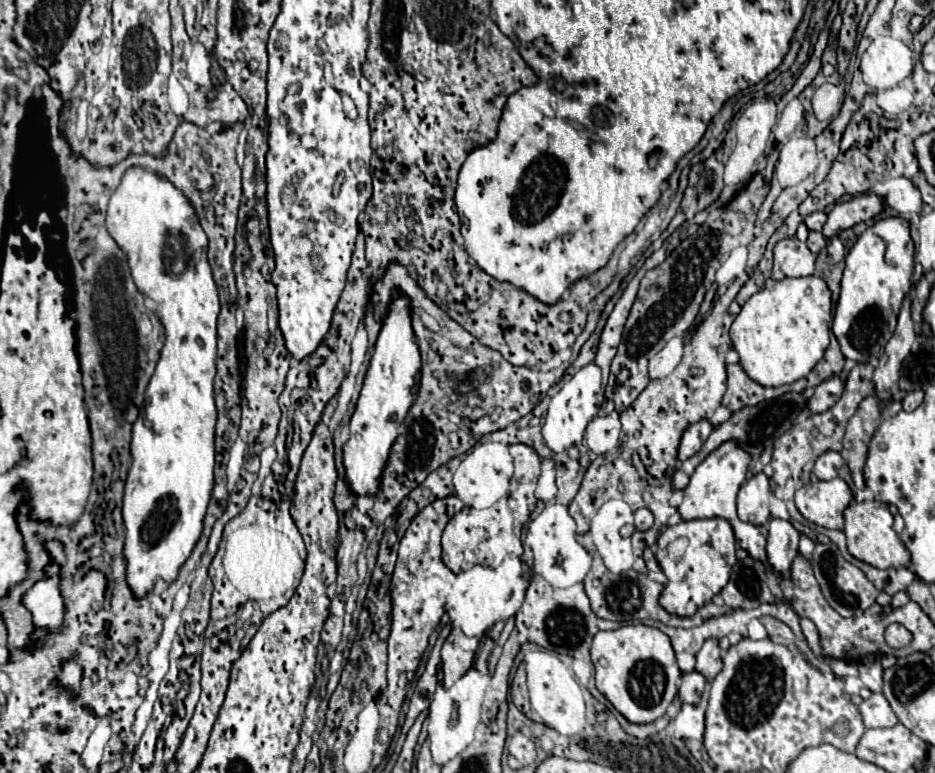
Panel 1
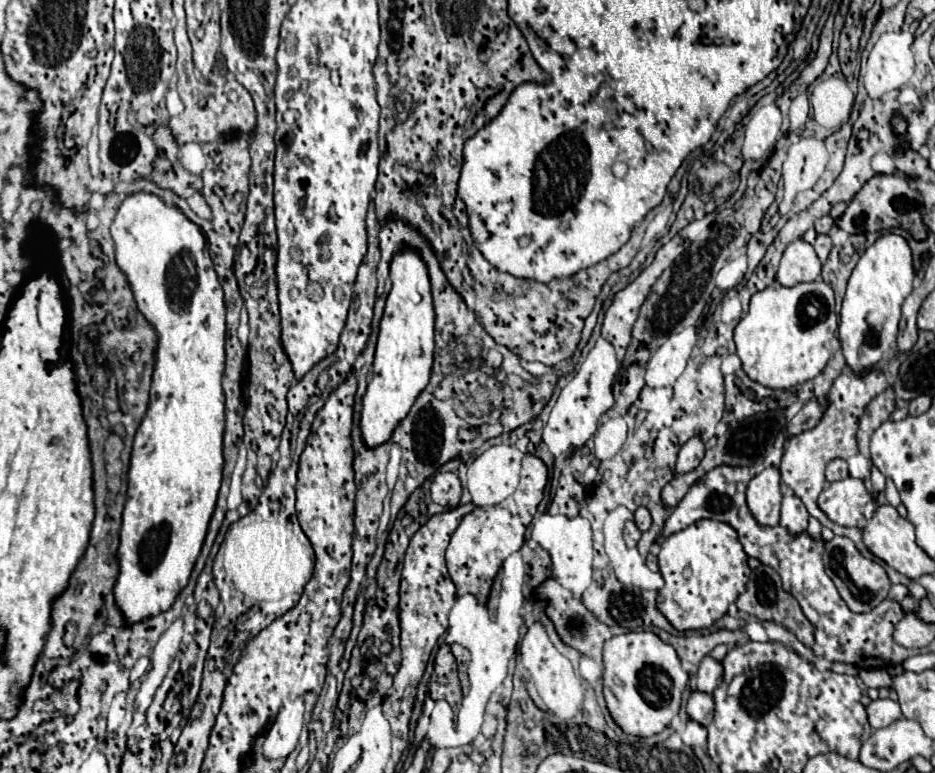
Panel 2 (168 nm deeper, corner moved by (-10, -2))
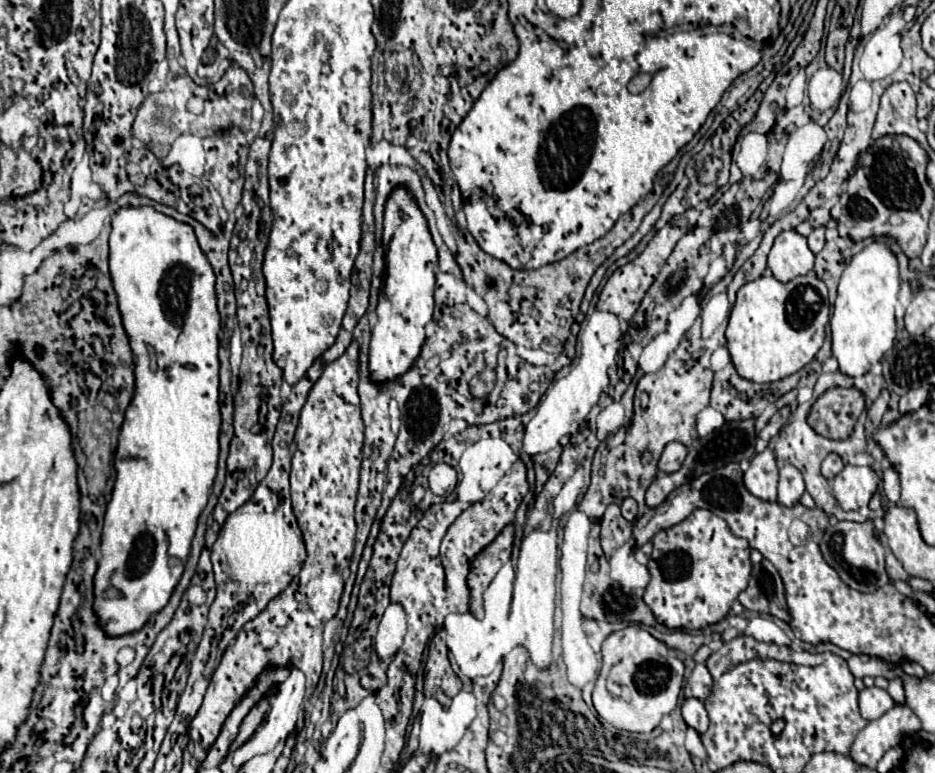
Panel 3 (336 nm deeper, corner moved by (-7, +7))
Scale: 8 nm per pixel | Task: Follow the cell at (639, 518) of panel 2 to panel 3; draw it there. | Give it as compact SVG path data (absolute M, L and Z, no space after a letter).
M627 497L623 501L623 505L621 505L621 513L623 513L623 517L627 521L635 521L637 519L637 501L631 499L631 497Z

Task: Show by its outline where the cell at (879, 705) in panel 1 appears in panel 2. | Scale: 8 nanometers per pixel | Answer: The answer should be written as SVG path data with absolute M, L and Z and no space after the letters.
M878 698L878 700L872 700L868 706L866 706L866 712L868 712L868 722L874 730L878 728L884 728L896 720L902 718L902 710L898 706L898 702L886 698Z

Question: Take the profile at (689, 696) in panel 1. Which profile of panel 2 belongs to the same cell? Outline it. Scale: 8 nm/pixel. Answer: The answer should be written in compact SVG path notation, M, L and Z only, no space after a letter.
M692 692L692 696L688 698L688 704L686 704L686 712L688 712L690 720L694 720L702 726L708 726L714 716L712 696L704 694L704 692Z

